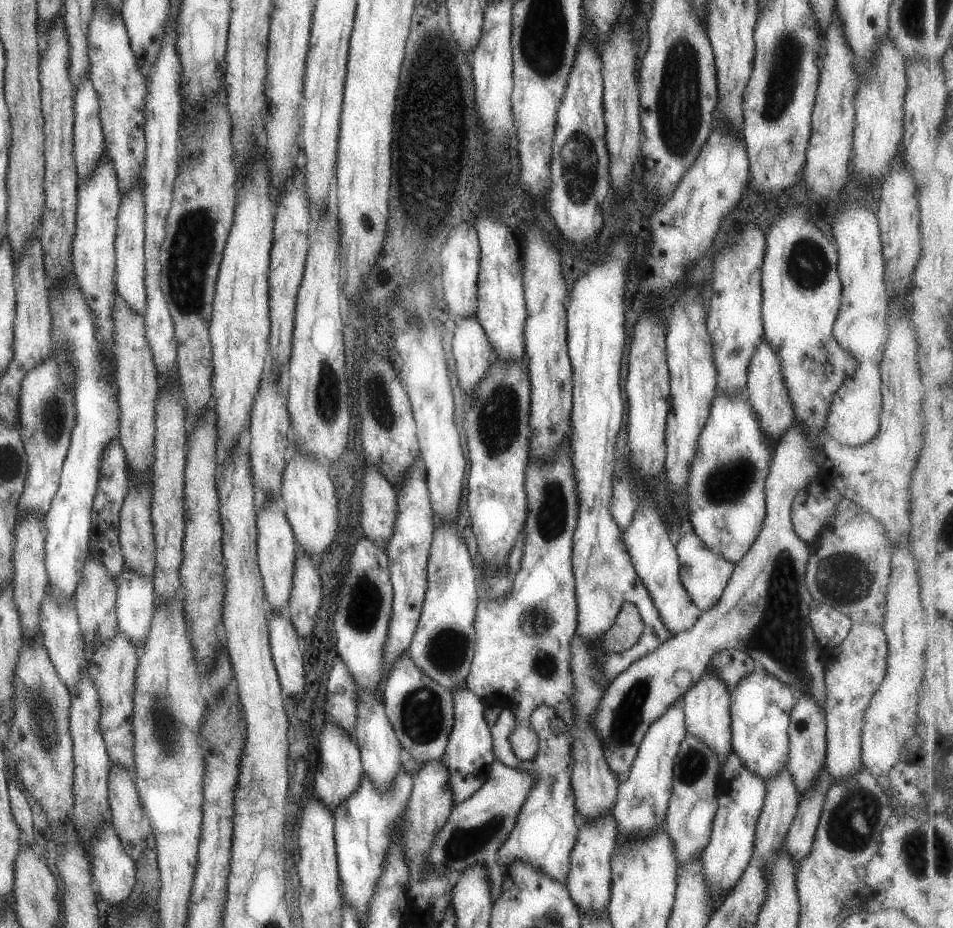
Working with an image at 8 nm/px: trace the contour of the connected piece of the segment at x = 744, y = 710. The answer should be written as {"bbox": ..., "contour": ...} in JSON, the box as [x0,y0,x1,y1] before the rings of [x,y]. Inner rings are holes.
{"bbox":[729,665,794,780],"contour":[[[757,665],[753,672],[745,674],[737,686],[733,686],[729,694],[731,749],[741,758],[745,770],[767,780],[775,776],[788,760],[787,730],[794,692],[789,684],[779,682],[773,674]]]}

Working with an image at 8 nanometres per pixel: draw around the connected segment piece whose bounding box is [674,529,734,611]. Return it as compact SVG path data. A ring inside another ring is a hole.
M693 529L680 536L674 548L677 562L679 562L679 582L683 590L697 609L707 611L719 601L723 588L733 572L734 563L713 554L709 548L705 548L705 544L697 538Z

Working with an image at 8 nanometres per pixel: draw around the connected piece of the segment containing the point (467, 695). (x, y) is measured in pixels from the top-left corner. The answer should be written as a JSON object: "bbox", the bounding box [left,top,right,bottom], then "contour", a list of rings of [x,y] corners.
{"bbox":[441,686,492,804],"contour":[[[467,686],[451,692],[453,698],[453,727],[451,728],[445,751],[441,756],[441,764],[445,764],[449,772],[449,788],[453,794],[453,803],[461,804],[469,798],[477,788],[481,788],[490,772],[492,739],[490,728],[484,718],[484,703],[477,698]]]}

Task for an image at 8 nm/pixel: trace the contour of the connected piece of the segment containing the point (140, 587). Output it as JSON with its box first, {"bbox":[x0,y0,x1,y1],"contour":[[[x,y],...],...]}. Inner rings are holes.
{"bbox":[114,564,157,648],"contour":[[[123,564],[121,572],[114,579],[117,580],[115,582],[116,630],[140,648],[149,632],[151,612],[157,598],[152,576],[139,576],[137,572],[125,568]]]}

